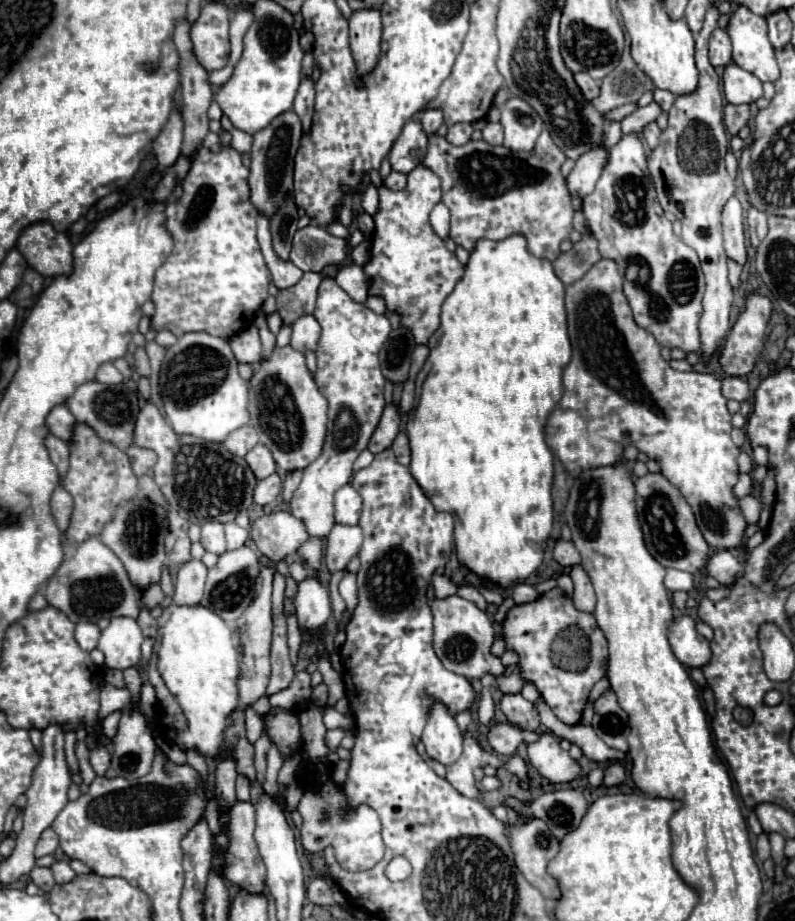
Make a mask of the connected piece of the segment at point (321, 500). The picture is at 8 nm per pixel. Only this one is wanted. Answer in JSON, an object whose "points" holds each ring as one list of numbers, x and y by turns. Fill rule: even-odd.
{"points":[[324,278,318,288,314,318,322,328,316,358,316,386,328,400,328,436,322,454,304,470,302,482,290,500,292,514,306,522,310,536,324,538,334,526,334,492,350,482,352,464,368,446,374,428,380,422,384,400,384,382,378,352,390,334,390,322,384,314,374,314,364,304,354,302,334,278]]}

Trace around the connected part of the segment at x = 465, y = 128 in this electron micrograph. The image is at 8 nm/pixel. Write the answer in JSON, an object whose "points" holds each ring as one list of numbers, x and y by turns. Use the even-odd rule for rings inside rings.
{"points":[[454,124,448,128,446,140,450,144,466,144,472,136,472,124]]}

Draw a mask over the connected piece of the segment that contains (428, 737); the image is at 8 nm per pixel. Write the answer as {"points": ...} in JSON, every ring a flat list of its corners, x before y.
{"points":[[434,704,420,740,426,746,430,760,436,760,444,766,450,766,462,754,462,732,458,730,456,720,446,706]]}

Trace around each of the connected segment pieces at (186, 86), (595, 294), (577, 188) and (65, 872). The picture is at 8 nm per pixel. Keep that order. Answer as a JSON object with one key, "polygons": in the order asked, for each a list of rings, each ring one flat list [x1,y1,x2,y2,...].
{"polygons":[[[186,20,178,22,174,30,174,44,180,52,180,86,182,86,182,116,184,116,184,144,182,154,192,154,196,148,202,146,204,136,208,134,208,106,212,102,212,86,208,84,208,72,196,62,192,46,190,46,190,26]],[[610,258,598,260,584,278,566,288,566,314,572,360,564,370,564,394,546,422,546,442,550,450,572,476,578,476,584,468,614,464,622,458,626,442,634,442,640,452,660,464,662,474,678,486,688,500,708,546,718,550,742,548,748,522,732,492,738,482,736,458,740,448,730,438,732,416,720,390,722,380,714,374,678,372,660,356,660,346,654,336,636,326,626,296,622,294,622,276]],[[598,148,598,150,588,150,586,154,582,154,582,158,576,160,574,170,566,178,570,196,584,198,586,194,590,194,594,190,600,174,602,174,606,158,608,158,608,152,604,148]],[[66,860,54,862,52,864,52,872,54,872,56,884,68,884,68,882,72,882,76,878,76,872,70,868,70,864]]]}

